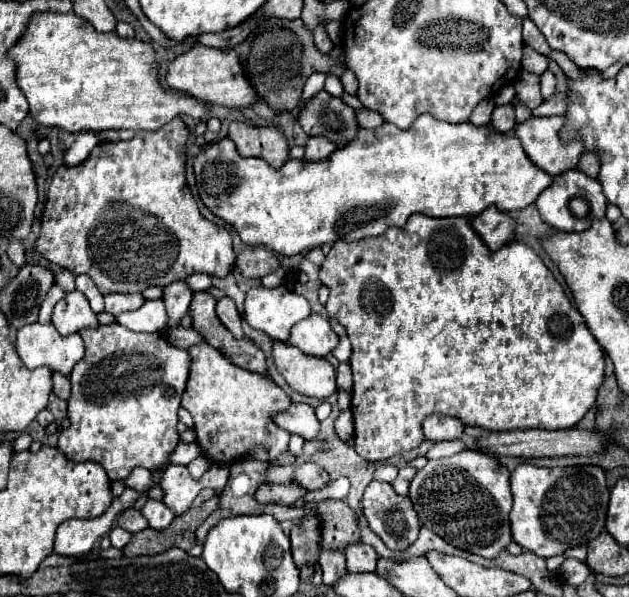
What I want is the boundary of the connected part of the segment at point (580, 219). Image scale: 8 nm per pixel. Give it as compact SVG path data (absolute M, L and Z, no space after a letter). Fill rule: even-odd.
M565 171L561 175L553 177L553 185L547 187L539 199L535 201L541 219L559 231L585 231L591 223L591 219L601 219L605 217L605 207L607 207L607 199L603 197L603 187L599 187L597 179L587 177L581 171ZM577 203L583 203L583 209L573 207Z

